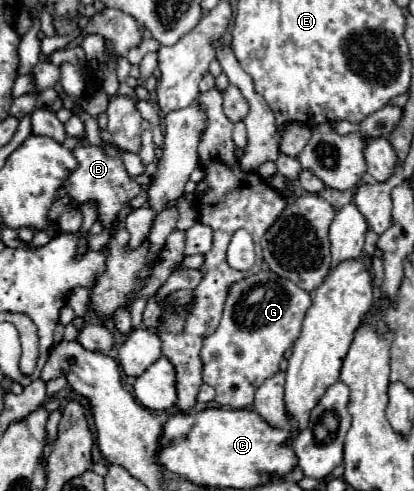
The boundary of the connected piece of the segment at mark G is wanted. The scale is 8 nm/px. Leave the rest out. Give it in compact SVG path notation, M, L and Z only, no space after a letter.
M260 271L230 287L220 325L204 339L200 351L202 379L216 389L214 401L218 405L230 409L252 405L256 389L278 371L286 349L298 339L310 303L304 289L272 271Z

